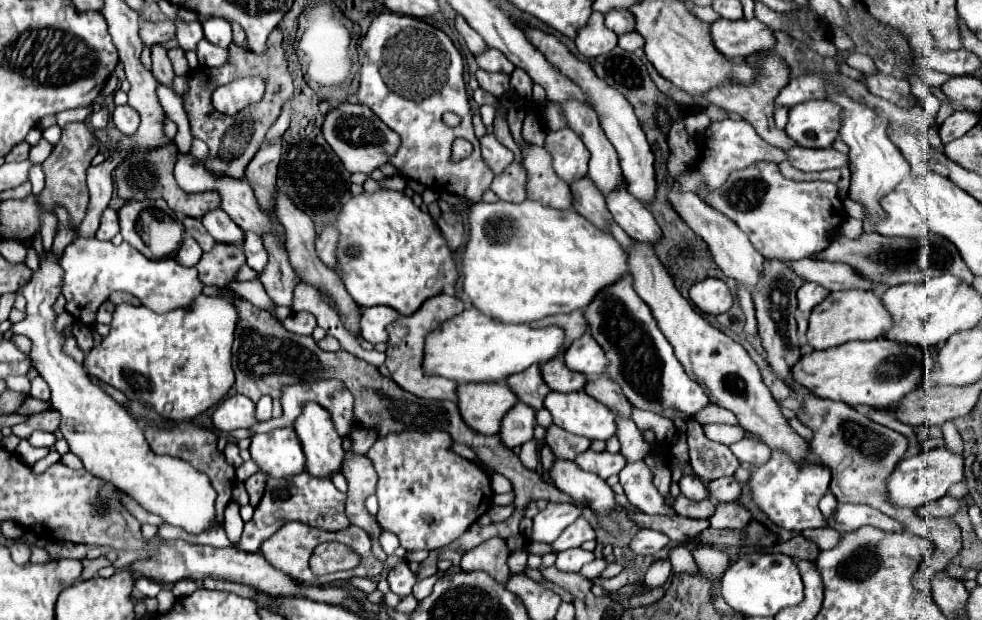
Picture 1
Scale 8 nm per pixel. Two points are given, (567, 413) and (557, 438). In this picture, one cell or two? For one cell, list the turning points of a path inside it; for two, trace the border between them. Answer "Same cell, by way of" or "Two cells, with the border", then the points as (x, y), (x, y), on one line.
Two cells, with the border (554, 423), (556, 426), (559, 426), (560, 428), (562, 428), (562, 430), (565, 430), (570, 434), (591, 438), (593, 440)

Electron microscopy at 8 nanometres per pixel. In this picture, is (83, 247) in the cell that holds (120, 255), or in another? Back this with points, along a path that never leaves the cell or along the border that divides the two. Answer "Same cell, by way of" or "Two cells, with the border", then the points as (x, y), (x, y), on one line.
Same cell, by way of (99, 262)

